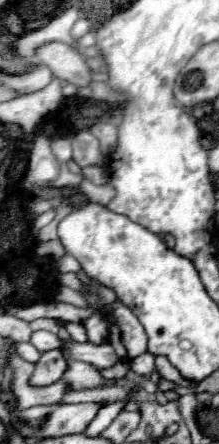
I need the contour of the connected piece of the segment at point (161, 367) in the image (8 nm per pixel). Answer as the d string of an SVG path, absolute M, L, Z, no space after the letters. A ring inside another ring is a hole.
M157 356L155 358L155 367L160 376L163 377L163 379L167 379L167 381L173 381L173 383L183 385L183 387L189 387L189 389L195 389L195 387L197 387L197 383L191 383L191 381L183 379L183 377L179 375L179 371L169 363L169 359L165 356Z

